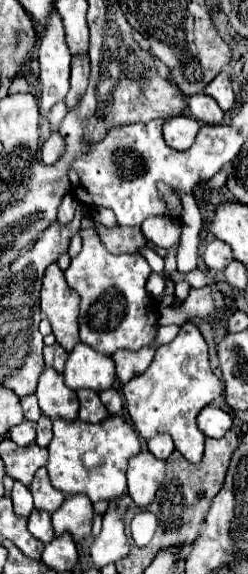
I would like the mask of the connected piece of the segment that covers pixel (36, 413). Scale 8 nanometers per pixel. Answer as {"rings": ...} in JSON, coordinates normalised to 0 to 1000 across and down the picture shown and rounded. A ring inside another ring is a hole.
{"rings":[[[121,686],[121,690],[81,693],[81,704],[89,704],[89,714],[97,714],[97,728],[105,732],[153,732],[169,725],[161,707],[153,707],[153,697],[145,697],[145,686]]]}

